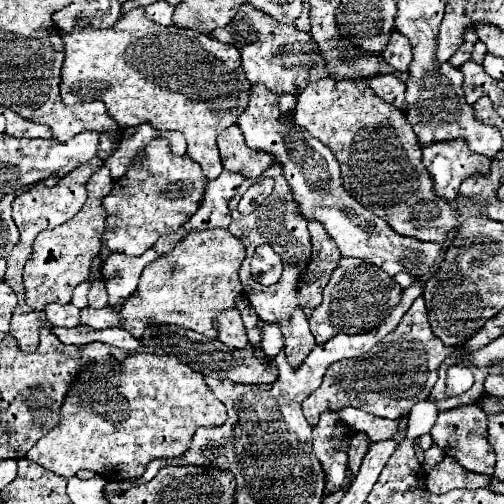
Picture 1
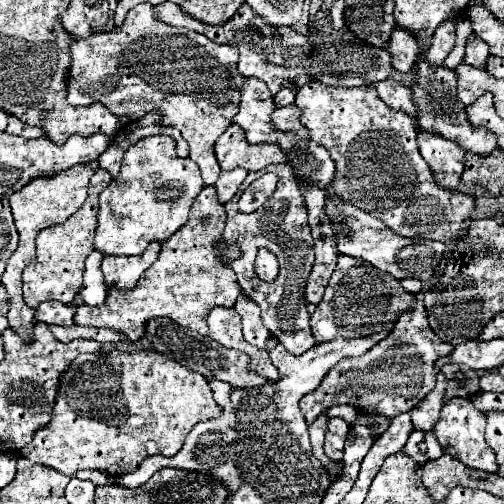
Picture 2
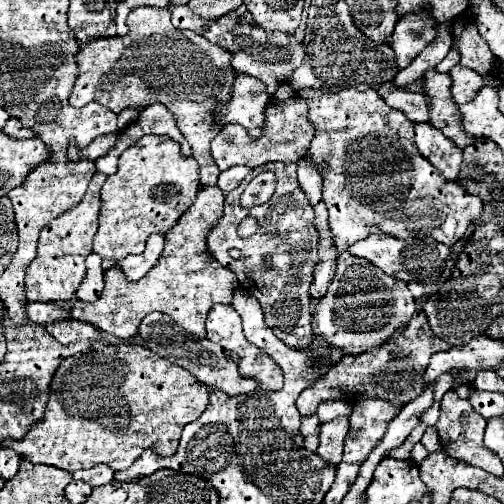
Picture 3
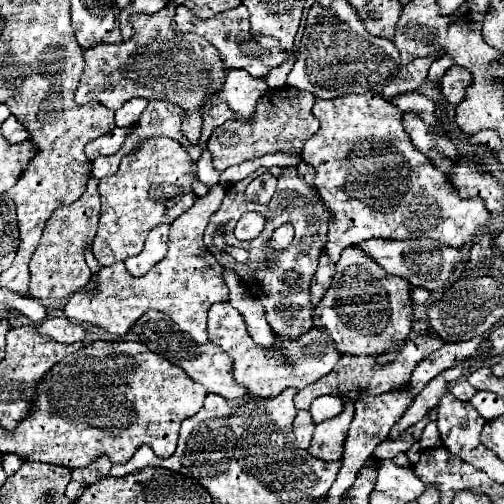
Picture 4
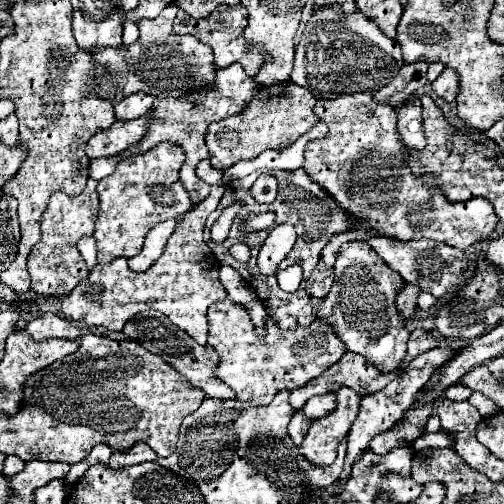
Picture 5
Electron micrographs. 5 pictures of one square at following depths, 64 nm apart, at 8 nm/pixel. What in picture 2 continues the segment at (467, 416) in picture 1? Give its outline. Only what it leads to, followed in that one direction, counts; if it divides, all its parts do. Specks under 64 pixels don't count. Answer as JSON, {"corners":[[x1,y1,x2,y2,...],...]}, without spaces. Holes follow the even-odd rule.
{"corners":[[454,398,442,406,440,420,434,426,434,436,438,438,438,442,446,454,454,456,456,460,466,464,468,468,484,470,484,472,496,472,498,470,496,468,496,456,484,440,484,426,486,426,486,416,482,412,476,412,476,406,470,400,462,400,462,398,456,400],[448,426,456,426,456,430,448,434]]}

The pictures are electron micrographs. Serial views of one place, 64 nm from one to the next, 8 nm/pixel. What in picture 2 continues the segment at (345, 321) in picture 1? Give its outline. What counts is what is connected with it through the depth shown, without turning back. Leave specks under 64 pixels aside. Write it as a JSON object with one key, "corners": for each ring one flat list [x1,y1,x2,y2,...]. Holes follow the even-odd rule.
{"corners":[[340,256,336,270,326,286,324,298,310,316,310,326,316,342,328,342,334,336,358,338,394,326,394,318,414,306,416,296,400,286,400,280,372,268,372,264,348,256]]}

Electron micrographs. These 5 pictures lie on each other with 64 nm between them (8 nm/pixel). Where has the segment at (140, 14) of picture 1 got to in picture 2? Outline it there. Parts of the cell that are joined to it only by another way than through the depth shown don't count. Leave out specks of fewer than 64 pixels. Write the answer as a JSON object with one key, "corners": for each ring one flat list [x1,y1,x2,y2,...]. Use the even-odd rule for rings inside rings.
{"corners":[[138,4,126,14,122,26,116,26,112,32,90,34,88,38,72,38,70,44,70,68,68,68,68,104,88,106,92,102,102,102,116,118,140,120,144,114,158,110,162,114,164,126,174,126,182,132,184,140,190,146,190,158,200,166,206,186,212,186,220,174,220,166,214,154,214,142,226,128,232,124,234,114,240,106,240,88,244,86,244,76,236,70,238,48,222,46,208,40,204,34,198,34,188,28,176,28,160,22,150,4]]}

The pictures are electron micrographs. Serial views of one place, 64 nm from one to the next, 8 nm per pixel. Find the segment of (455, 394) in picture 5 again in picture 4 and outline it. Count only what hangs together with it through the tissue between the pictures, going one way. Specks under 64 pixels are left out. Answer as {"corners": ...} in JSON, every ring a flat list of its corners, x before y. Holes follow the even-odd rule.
{"corners":[[458,380,456,384,452,384,450,392,452,392,458,400,470,400,470,398,476,394,476,390,474,390,466,380]]}

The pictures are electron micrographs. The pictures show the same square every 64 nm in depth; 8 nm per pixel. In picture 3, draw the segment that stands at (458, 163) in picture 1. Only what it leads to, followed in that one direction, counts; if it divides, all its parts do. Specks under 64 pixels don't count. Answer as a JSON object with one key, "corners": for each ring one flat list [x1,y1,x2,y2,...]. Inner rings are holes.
{"corners":[[414,124,414,132,418,152,430,160,430,164,436,166,440,174,444,174,444,180,456,182,462,170,462,150,440,130,428,124]]}

